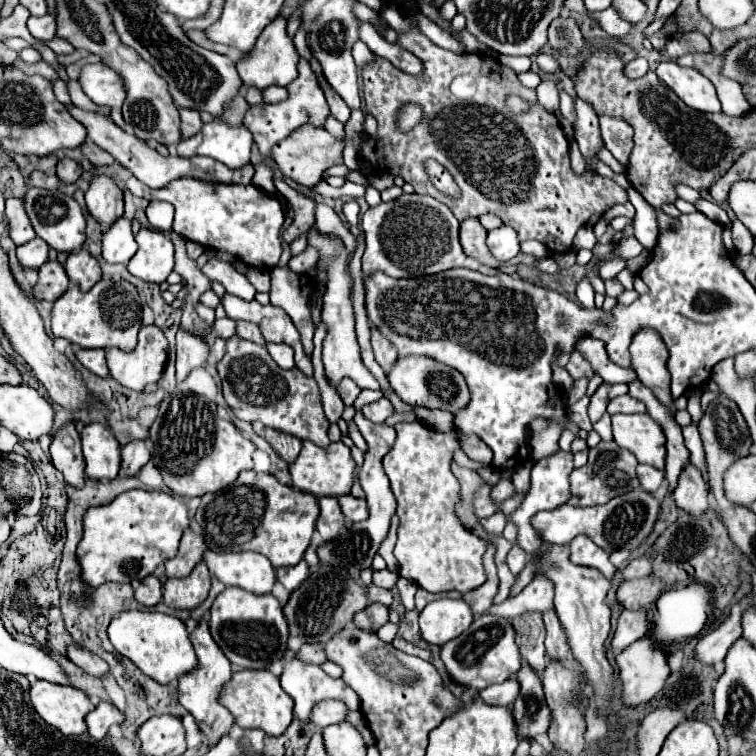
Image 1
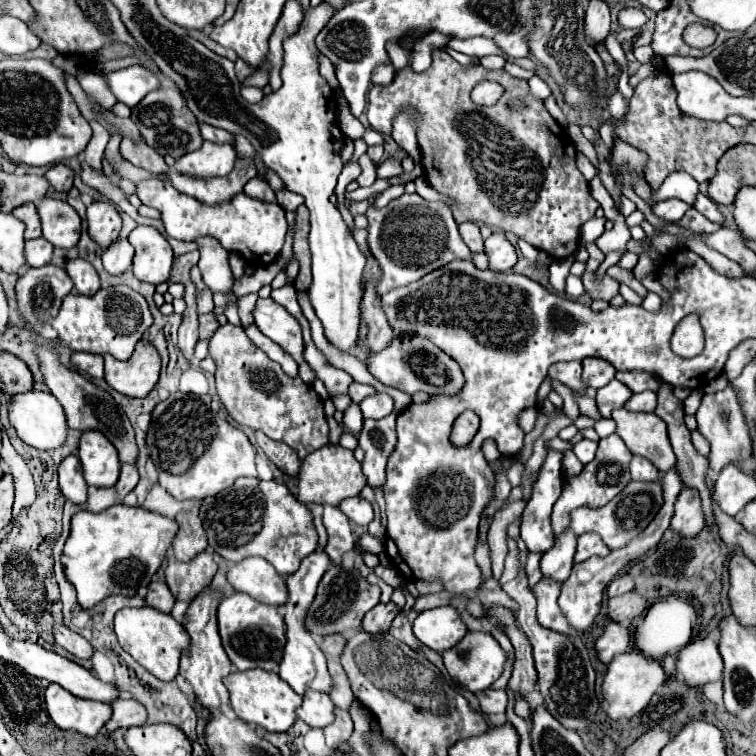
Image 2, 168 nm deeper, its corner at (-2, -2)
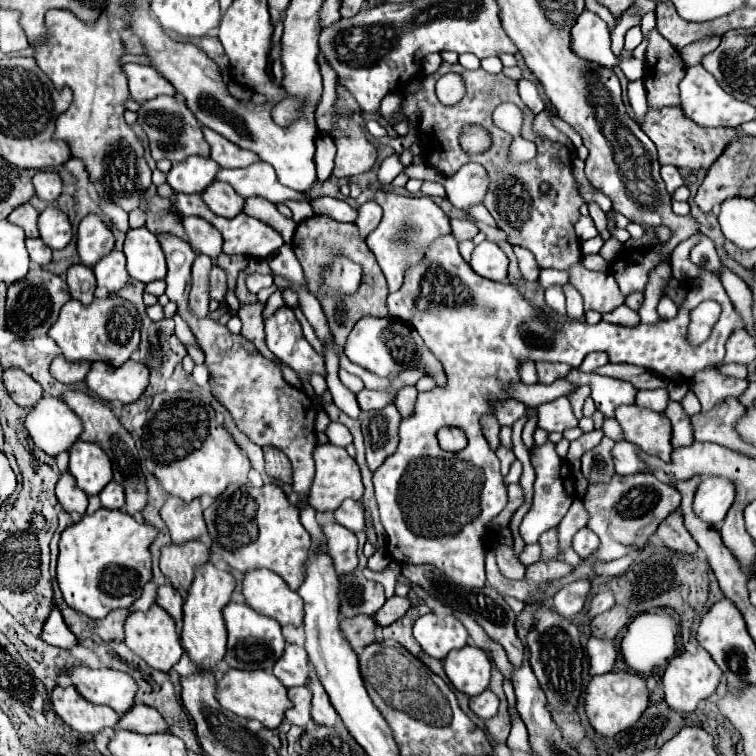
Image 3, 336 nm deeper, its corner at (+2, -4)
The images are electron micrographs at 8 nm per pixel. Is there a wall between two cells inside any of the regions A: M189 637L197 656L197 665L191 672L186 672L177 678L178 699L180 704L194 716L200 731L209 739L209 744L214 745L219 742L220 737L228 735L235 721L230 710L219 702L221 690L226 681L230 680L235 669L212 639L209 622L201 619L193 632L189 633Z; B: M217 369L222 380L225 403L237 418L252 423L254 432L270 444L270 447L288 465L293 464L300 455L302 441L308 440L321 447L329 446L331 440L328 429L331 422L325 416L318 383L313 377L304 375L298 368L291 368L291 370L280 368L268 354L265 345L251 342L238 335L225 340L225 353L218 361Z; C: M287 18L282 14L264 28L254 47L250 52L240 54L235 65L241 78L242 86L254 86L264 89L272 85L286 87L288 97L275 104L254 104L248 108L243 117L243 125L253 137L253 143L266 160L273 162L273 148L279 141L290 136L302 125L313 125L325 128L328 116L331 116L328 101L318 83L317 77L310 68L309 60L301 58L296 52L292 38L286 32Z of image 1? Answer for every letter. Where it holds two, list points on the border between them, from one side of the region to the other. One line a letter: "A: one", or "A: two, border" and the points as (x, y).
A: one
B: two, border (252, 423), (255, 420), (259, 420), (268, 427), (289, 433), (301, 441)
C: two, border (300, 57), (296, 63), (297, 75), (284, 86)

